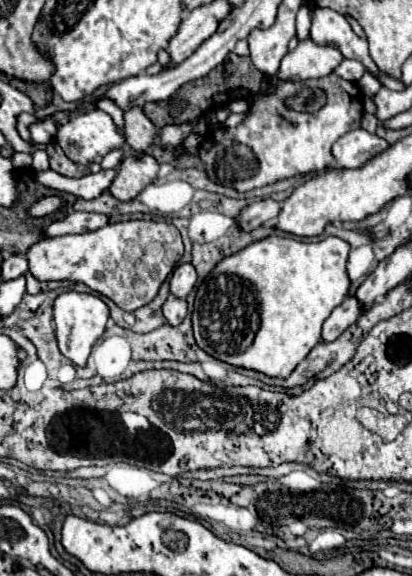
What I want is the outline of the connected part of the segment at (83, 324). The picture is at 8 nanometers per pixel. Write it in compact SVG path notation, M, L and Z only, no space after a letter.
M64 292L54 300L54 324L56 324L56 340L60 352L70 358L74 366L86 366L88 354L94 342L104 334L108 320L108 306L94 294L82 292Z

